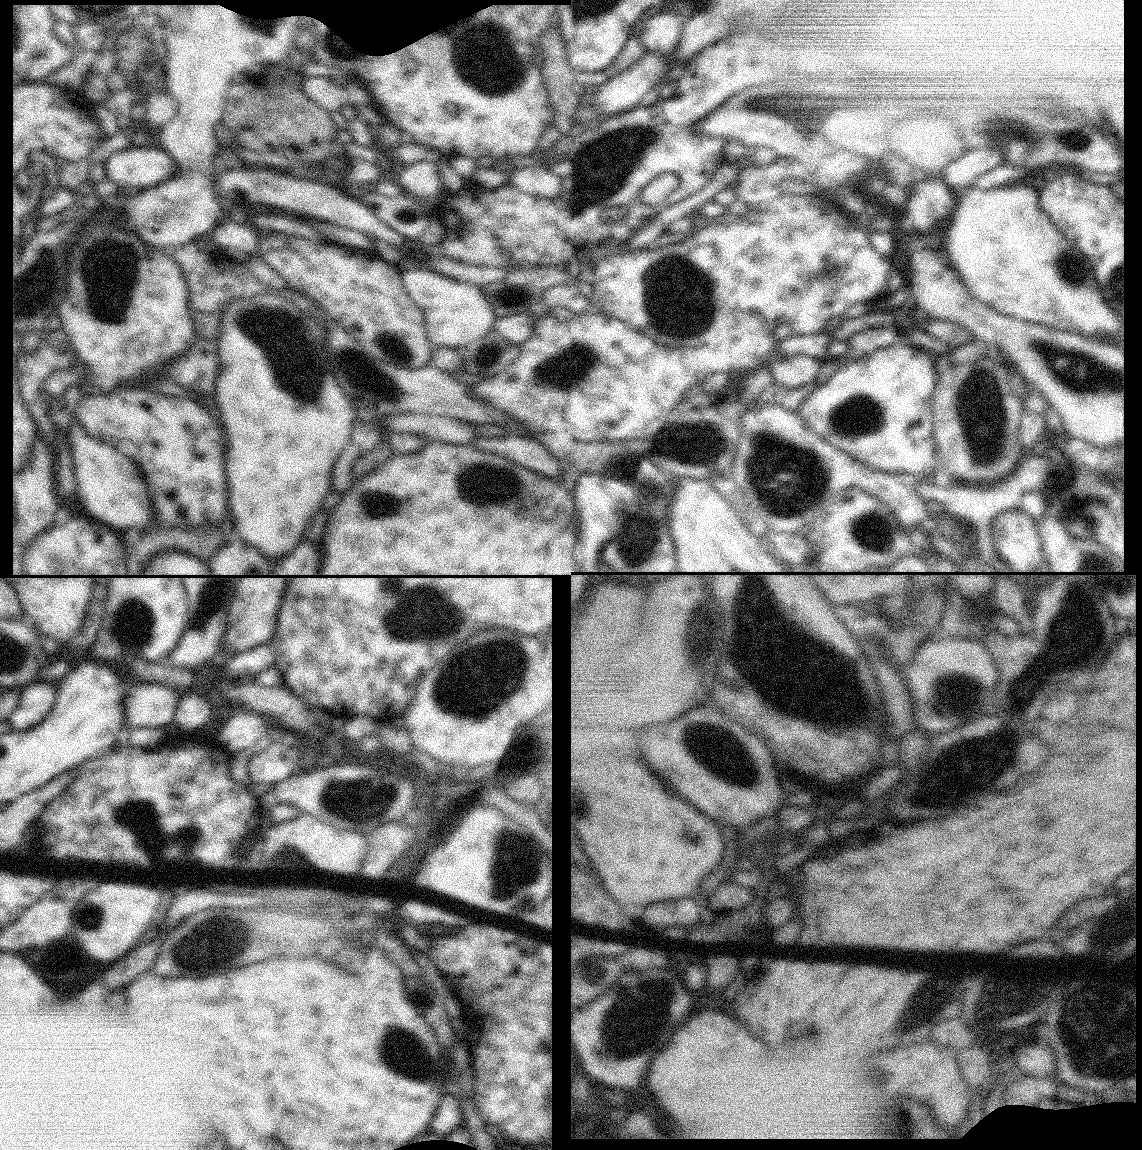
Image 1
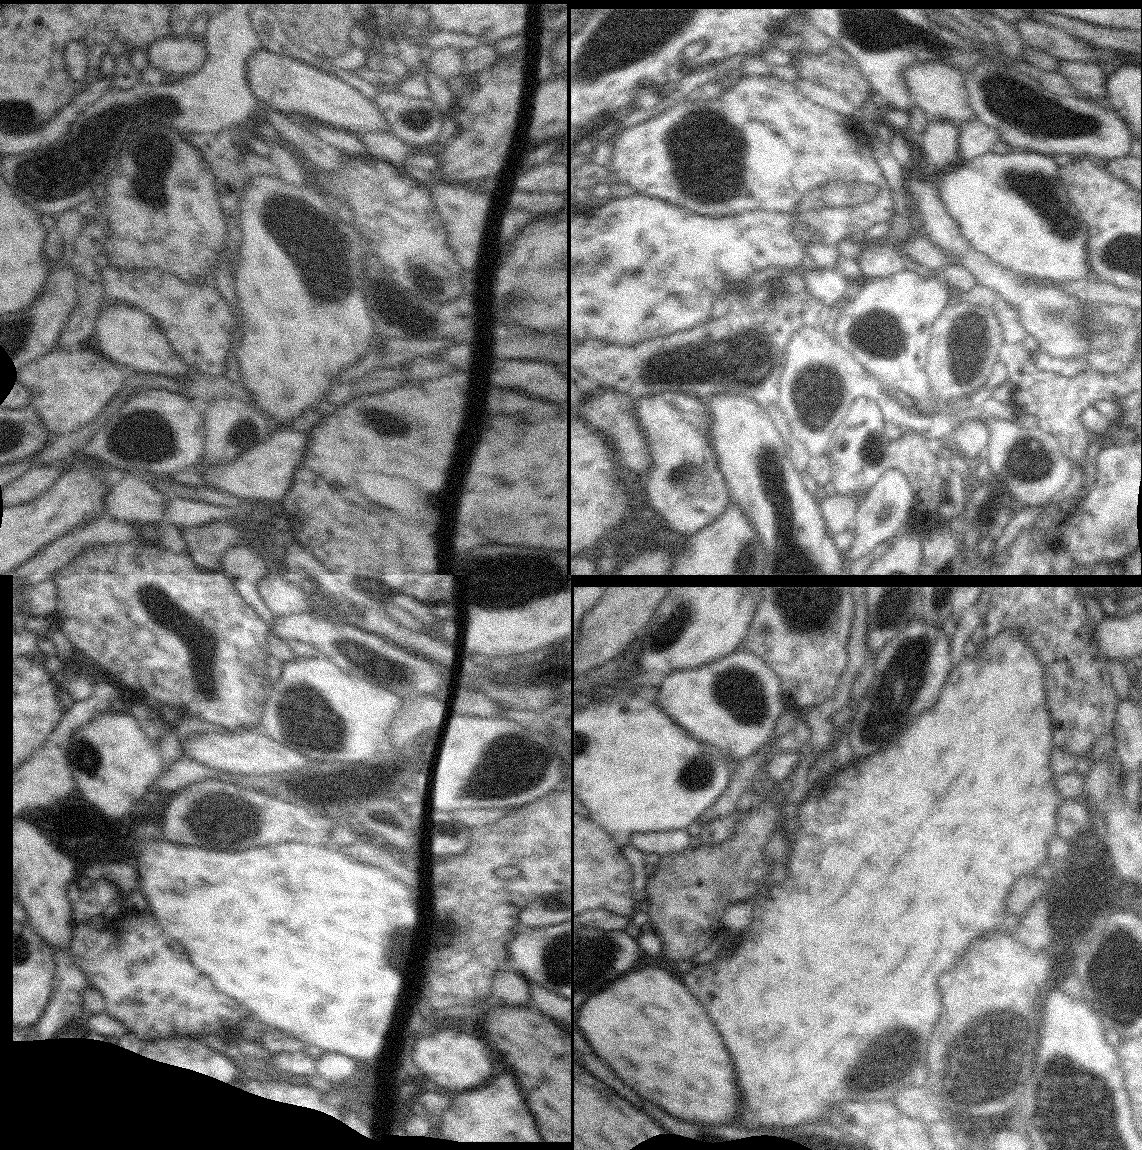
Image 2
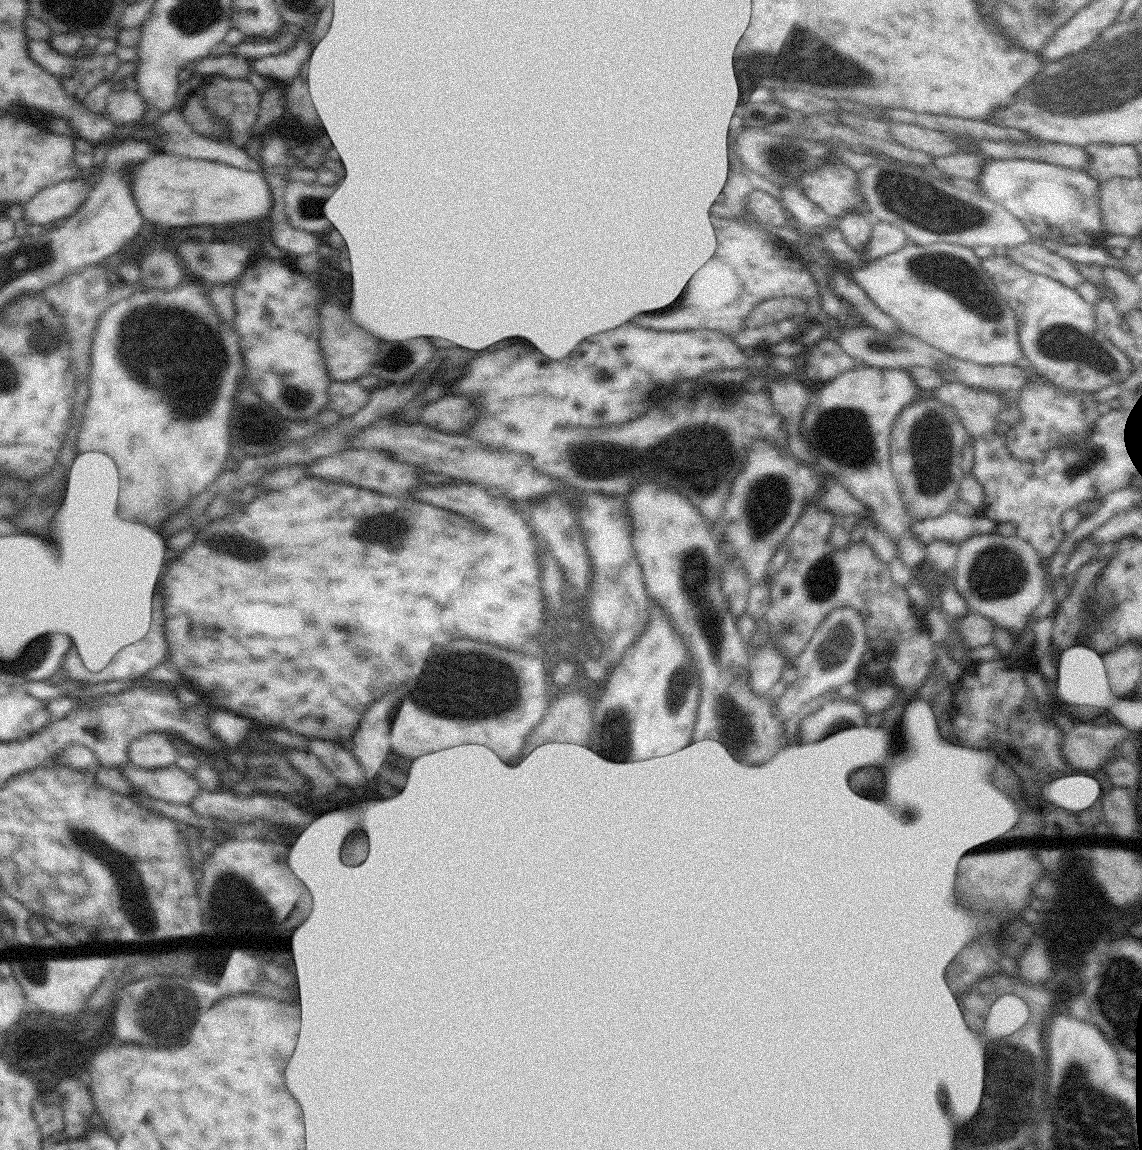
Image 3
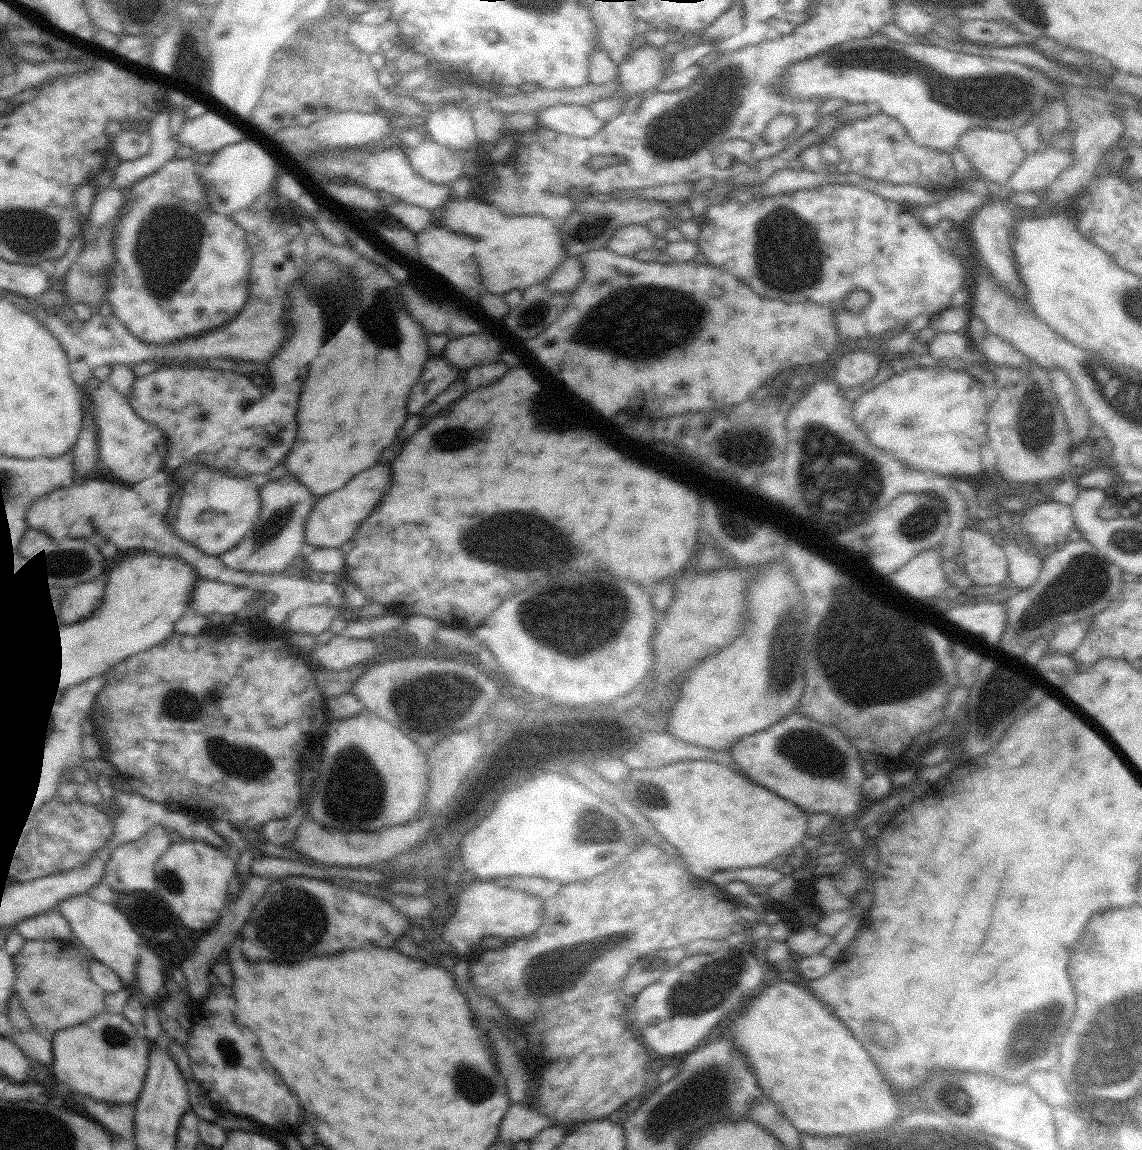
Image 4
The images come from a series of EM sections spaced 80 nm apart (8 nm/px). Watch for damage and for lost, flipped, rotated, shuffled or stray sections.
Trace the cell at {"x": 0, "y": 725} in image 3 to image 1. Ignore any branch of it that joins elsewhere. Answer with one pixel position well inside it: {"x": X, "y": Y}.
{"x": 145, "y": 706}

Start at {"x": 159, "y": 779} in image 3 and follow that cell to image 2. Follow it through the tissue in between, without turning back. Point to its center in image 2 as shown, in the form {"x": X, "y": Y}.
{"x": 281, "y": 596}

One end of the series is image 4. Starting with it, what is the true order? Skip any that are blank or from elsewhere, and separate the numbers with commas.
4, 1, 2, 3

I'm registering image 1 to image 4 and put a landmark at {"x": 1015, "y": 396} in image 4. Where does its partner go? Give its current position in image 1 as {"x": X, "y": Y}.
{"x": 957, "y": 375}

